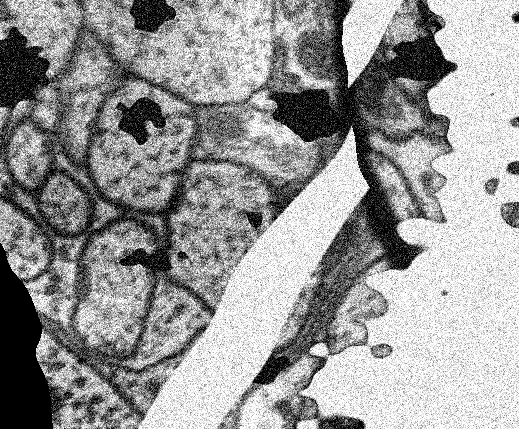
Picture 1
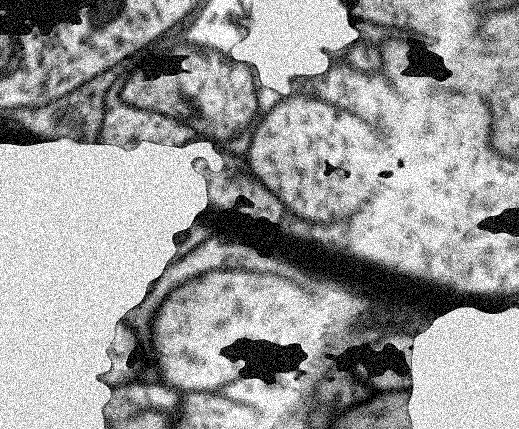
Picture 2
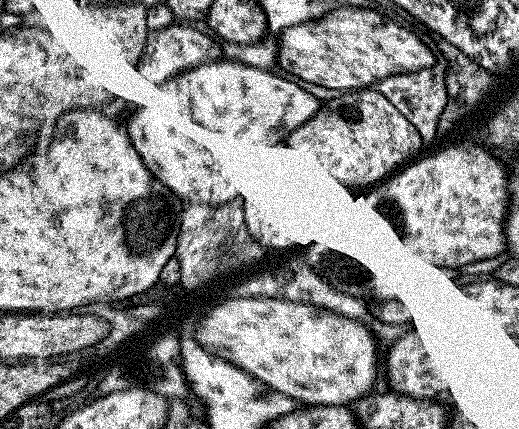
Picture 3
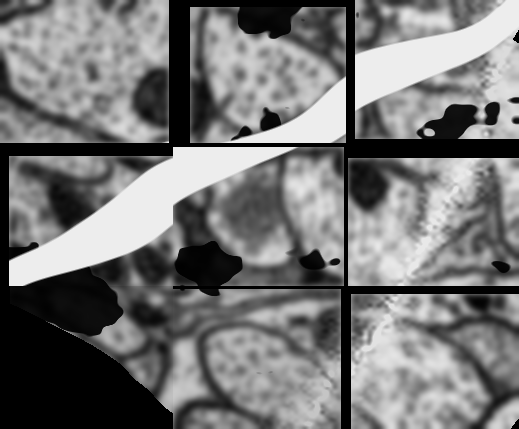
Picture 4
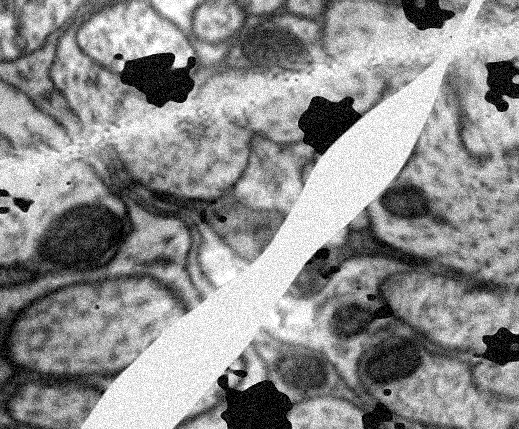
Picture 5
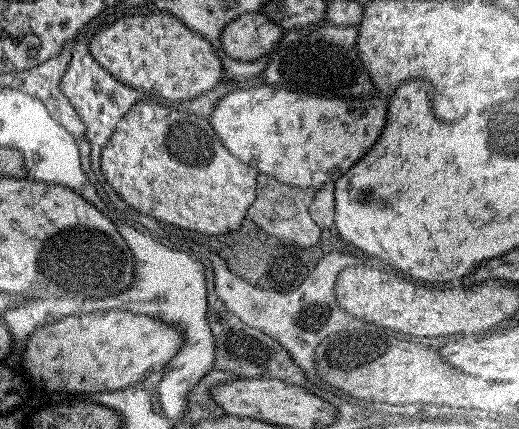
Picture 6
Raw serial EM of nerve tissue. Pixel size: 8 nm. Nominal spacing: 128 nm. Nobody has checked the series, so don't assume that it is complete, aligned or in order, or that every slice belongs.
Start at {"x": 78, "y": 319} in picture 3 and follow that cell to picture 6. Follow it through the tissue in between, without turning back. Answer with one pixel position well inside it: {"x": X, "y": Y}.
{"x": 404, "y": 307}

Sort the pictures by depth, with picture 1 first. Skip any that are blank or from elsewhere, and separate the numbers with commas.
1, 2, 3, 4, 5, 6

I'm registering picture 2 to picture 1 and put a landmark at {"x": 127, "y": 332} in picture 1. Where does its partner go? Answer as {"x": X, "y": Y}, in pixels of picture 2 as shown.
{"x": 157, "y": 92}

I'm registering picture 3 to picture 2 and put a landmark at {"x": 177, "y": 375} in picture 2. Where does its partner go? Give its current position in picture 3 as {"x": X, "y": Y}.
{"x": 335, "y": 389}

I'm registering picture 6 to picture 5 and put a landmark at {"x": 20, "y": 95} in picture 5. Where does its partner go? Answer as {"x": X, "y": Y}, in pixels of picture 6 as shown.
{"x": 40, "y": 104}

